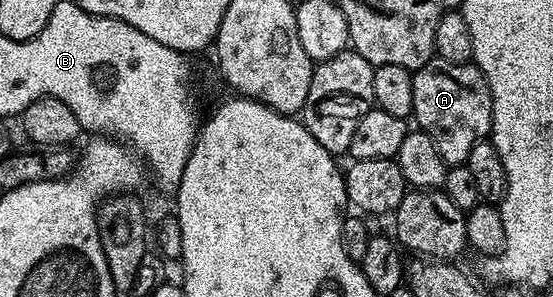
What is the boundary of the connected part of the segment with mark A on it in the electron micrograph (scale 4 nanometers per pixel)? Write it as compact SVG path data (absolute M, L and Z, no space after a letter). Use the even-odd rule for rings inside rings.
M433 58L425 66L414 69L413 72L413 120L416 120L418 131L429 134L433 138L433 146L437 146L437 154L449 166L466 164L473 146L488 139L491 134L491 119L493 118L493 102L487 80L481 70L473 62L447 62Z

